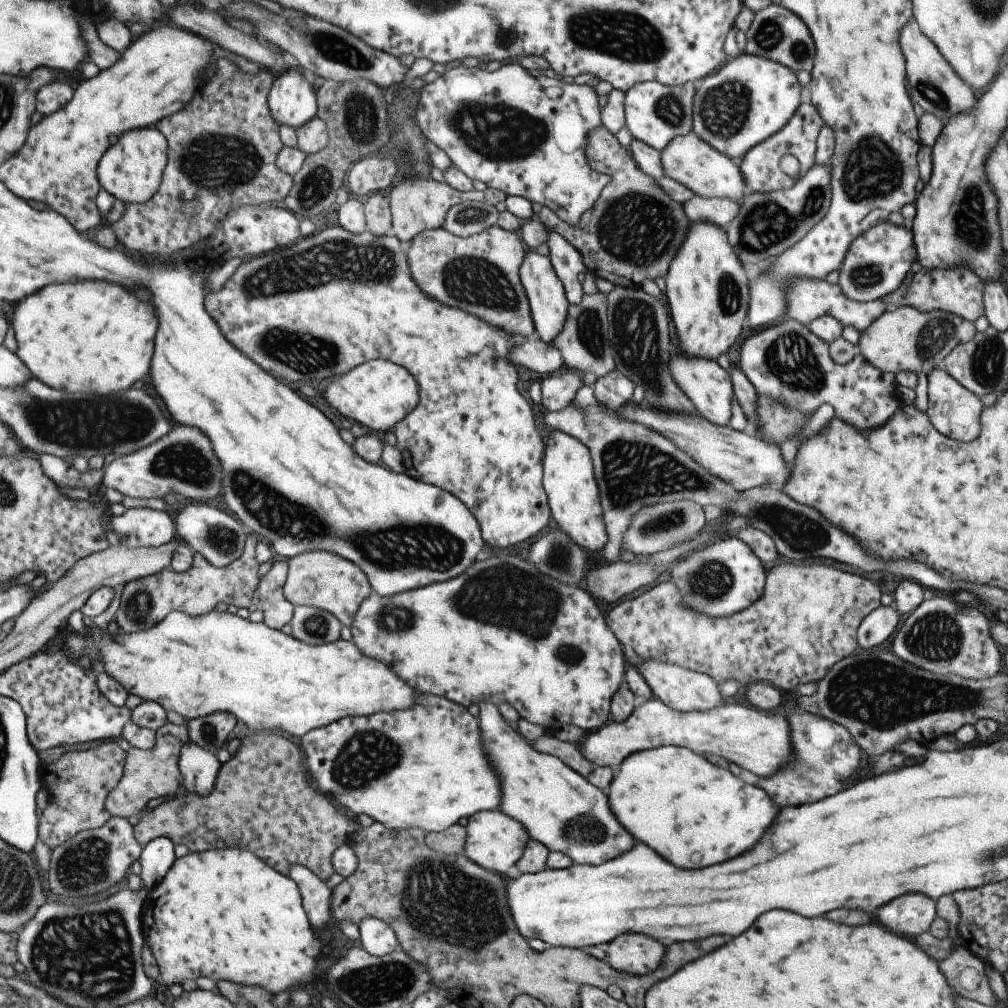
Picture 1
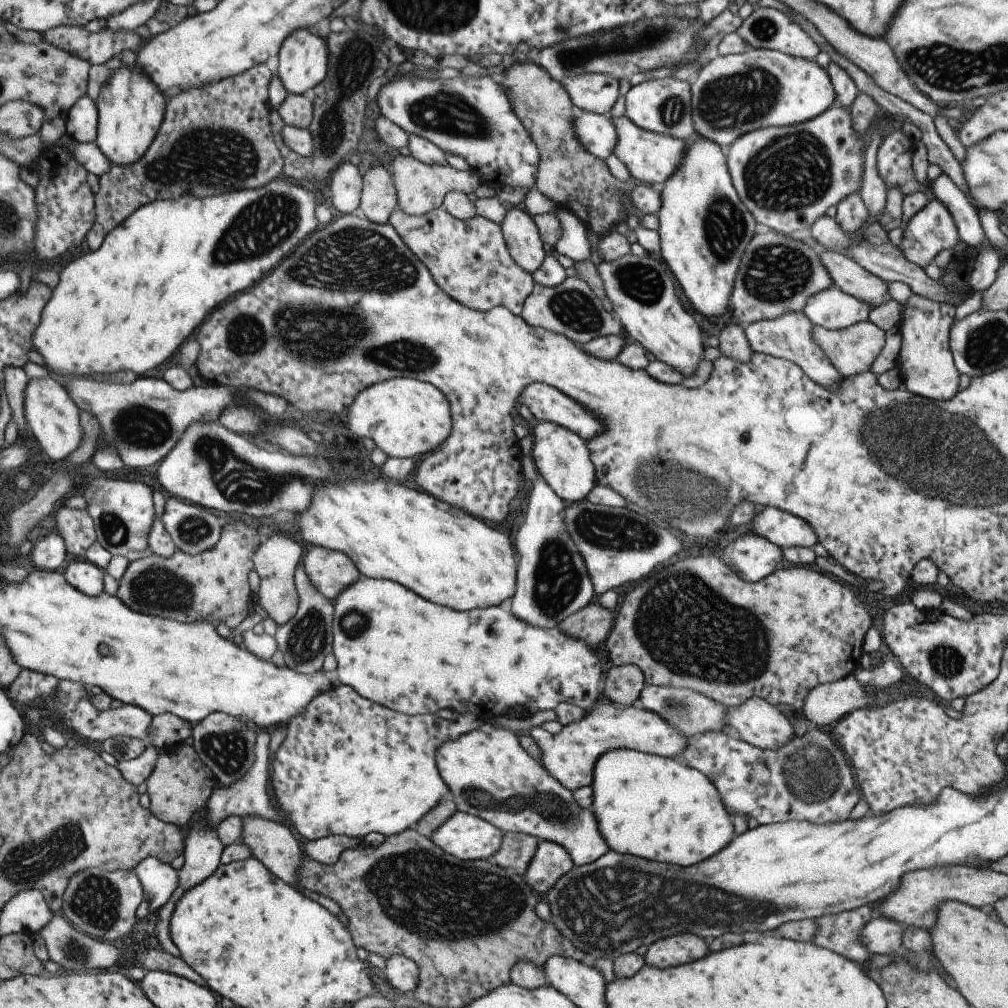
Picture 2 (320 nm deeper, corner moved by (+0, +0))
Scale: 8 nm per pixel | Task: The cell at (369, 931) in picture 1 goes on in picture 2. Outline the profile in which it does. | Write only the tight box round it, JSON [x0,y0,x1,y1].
[382,957,418,995]

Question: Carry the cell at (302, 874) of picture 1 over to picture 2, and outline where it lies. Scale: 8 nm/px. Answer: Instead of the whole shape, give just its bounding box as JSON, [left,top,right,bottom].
[238,815,303,885]

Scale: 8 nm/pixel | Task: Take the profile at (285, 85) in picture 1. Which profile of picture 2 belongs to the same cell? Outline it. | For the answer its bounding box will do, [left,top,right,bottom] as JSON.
[277,28,326,94]

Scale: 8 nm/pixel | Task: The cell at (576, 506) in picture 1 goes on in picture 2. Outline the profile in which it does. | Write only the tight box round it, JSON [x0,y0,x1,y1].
[527,421,595,502]

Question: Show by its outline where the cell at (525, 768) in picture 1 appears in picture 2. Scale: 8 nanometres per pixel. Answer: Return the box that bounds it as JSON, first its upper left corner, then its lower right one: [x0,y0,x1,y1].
[435,727,607,867]

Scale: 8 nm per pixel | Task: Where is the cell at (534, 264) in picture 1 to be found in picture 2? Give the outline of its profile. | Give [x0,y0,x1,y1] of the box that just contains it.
[500,205,544,274]

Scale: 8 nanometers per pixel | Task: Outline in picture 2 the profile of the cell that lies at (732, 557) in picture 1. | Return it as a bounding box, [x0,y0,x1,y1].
[721,532,783,582]

